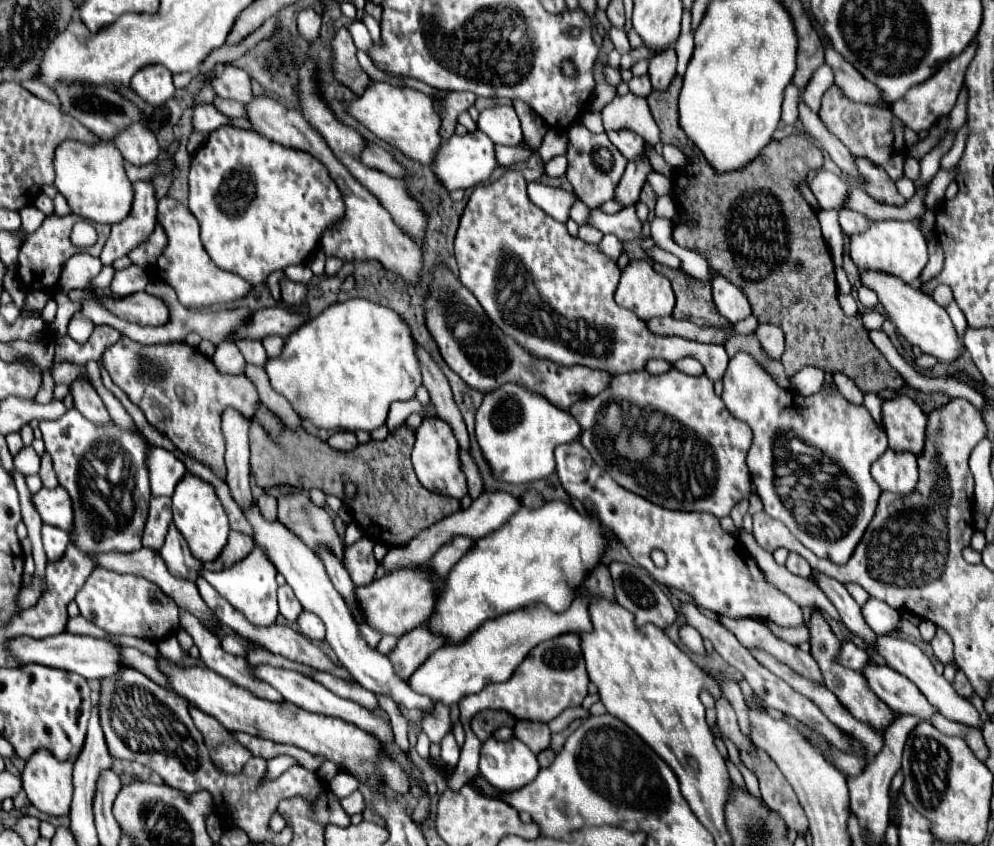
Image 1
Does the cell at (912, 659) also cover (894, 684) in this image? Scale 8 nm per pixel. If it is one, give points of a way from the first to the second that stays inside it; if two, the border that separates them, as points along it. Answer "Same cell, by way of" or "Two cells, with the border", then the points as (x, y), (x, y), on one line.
Two cells, with the border (886, 665), (899, 674), (905, 675), (911, 682), (914, 682), (916, 687), (922, 691), (923, 696), (934, 707), (938, 708), (939, 714)

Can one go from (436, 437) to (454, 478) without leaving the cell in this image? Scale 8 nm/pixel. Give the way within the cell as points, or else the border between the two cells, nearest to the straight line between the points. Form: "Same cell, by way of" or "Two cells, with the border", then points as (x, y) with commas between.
Same cell, by way of (435, 460)

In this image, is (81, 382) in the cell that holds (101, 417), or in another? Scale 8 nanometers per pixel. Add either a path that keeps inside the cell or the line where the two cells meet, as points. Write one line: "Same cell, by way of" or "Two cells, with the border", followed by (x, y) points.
Same cell, by way of (88, 409)

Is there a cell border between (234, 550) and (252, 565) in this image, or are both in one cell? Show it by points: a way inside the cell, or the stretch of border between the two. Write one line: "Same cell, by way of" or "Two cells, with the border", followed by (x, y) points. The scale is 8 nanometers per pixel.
Two cells, with the border (203, 568), (210, 571), (222, 571), (222, 569), (231, 567), (239, 560), (245, 559), (246, 555), (249, 555), (252, 549), (255, 549)

